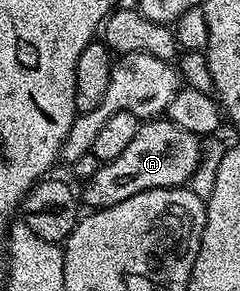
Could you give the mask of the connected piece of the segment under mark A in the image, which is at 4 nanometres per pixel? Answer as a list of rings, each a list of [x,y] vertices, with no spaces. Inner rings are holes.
[[[147,119],[142,122],[129,147],[117,155],[117,159],[98,166],[99,170],[92,175],[81,189],[84,202],[91,204],[92,210],[113,207],[133,195],[146,189],[177,189],[190,182],[193,171],[197,171],[203,160],[205,149],[200,138],[189,131],[181,131],[177,123],[166,119]]]

